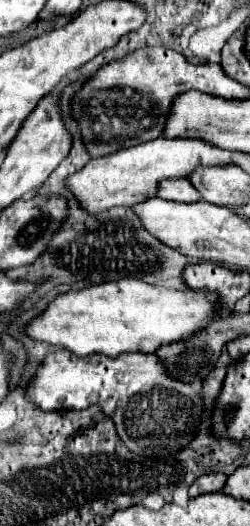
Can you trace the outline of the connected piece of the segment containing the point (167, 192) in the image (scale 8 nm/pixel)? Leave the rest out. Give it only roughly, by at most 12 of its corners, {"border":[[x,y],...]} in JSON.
{"border":[[187,178],[157,184],[157,196],[197,202],[199,192]]}

